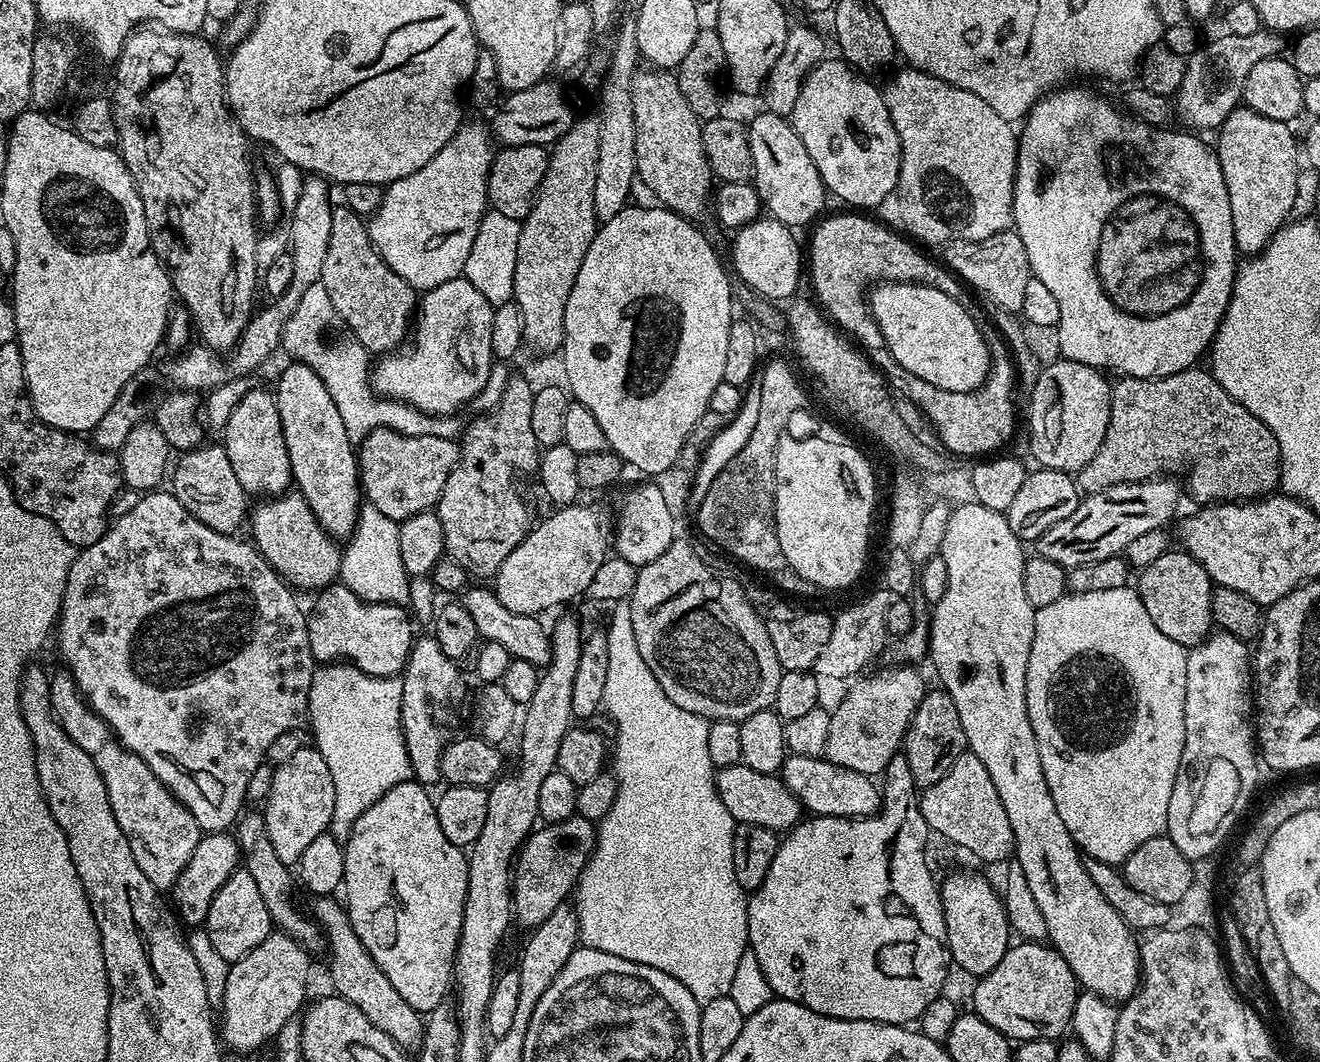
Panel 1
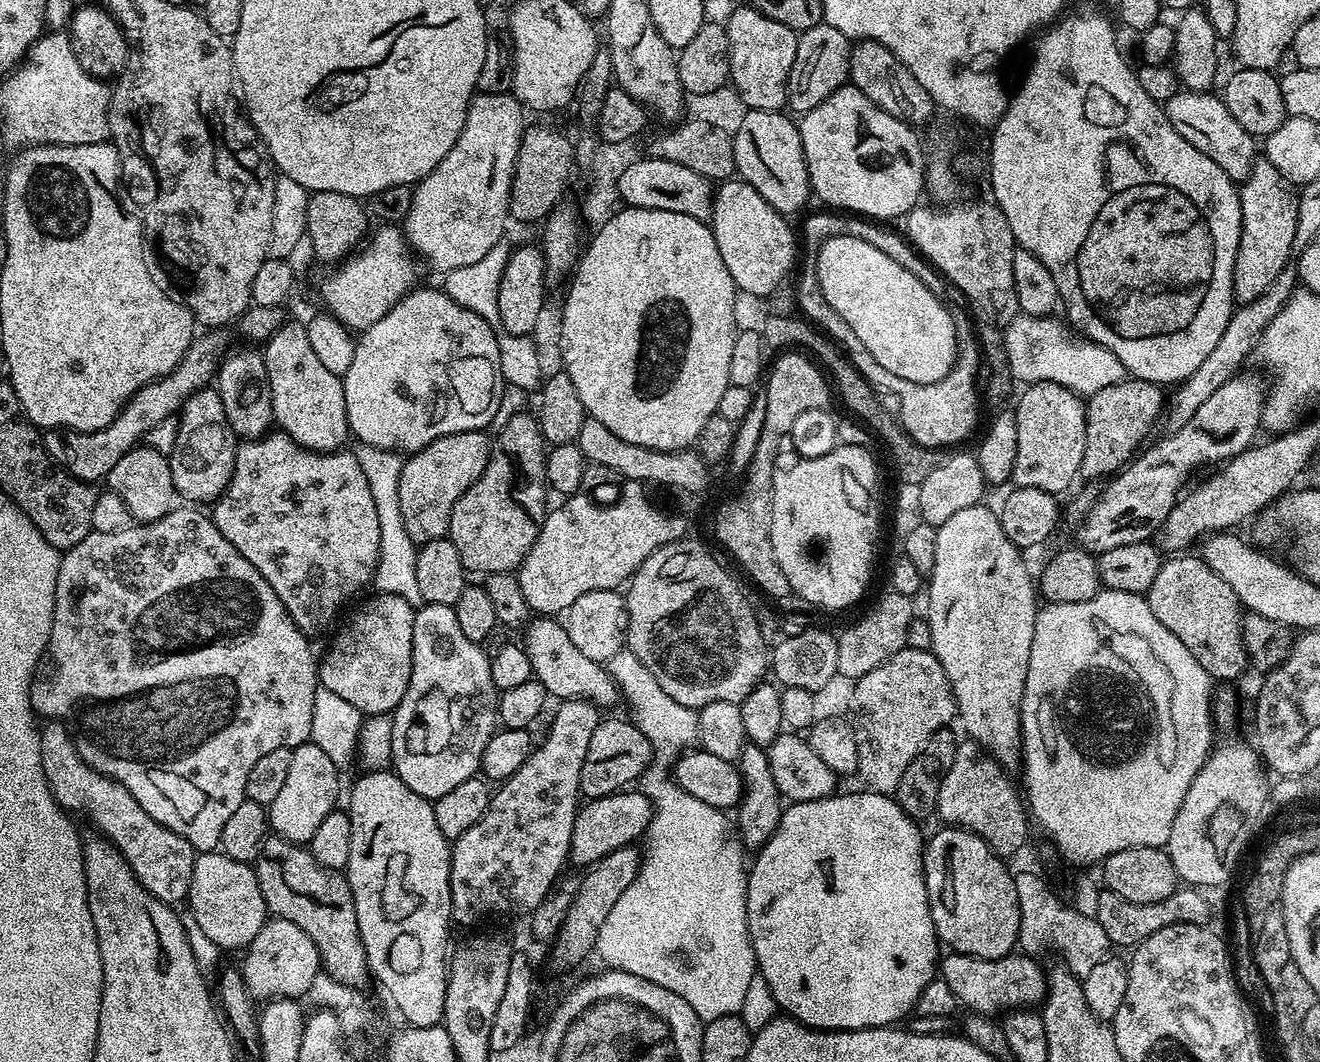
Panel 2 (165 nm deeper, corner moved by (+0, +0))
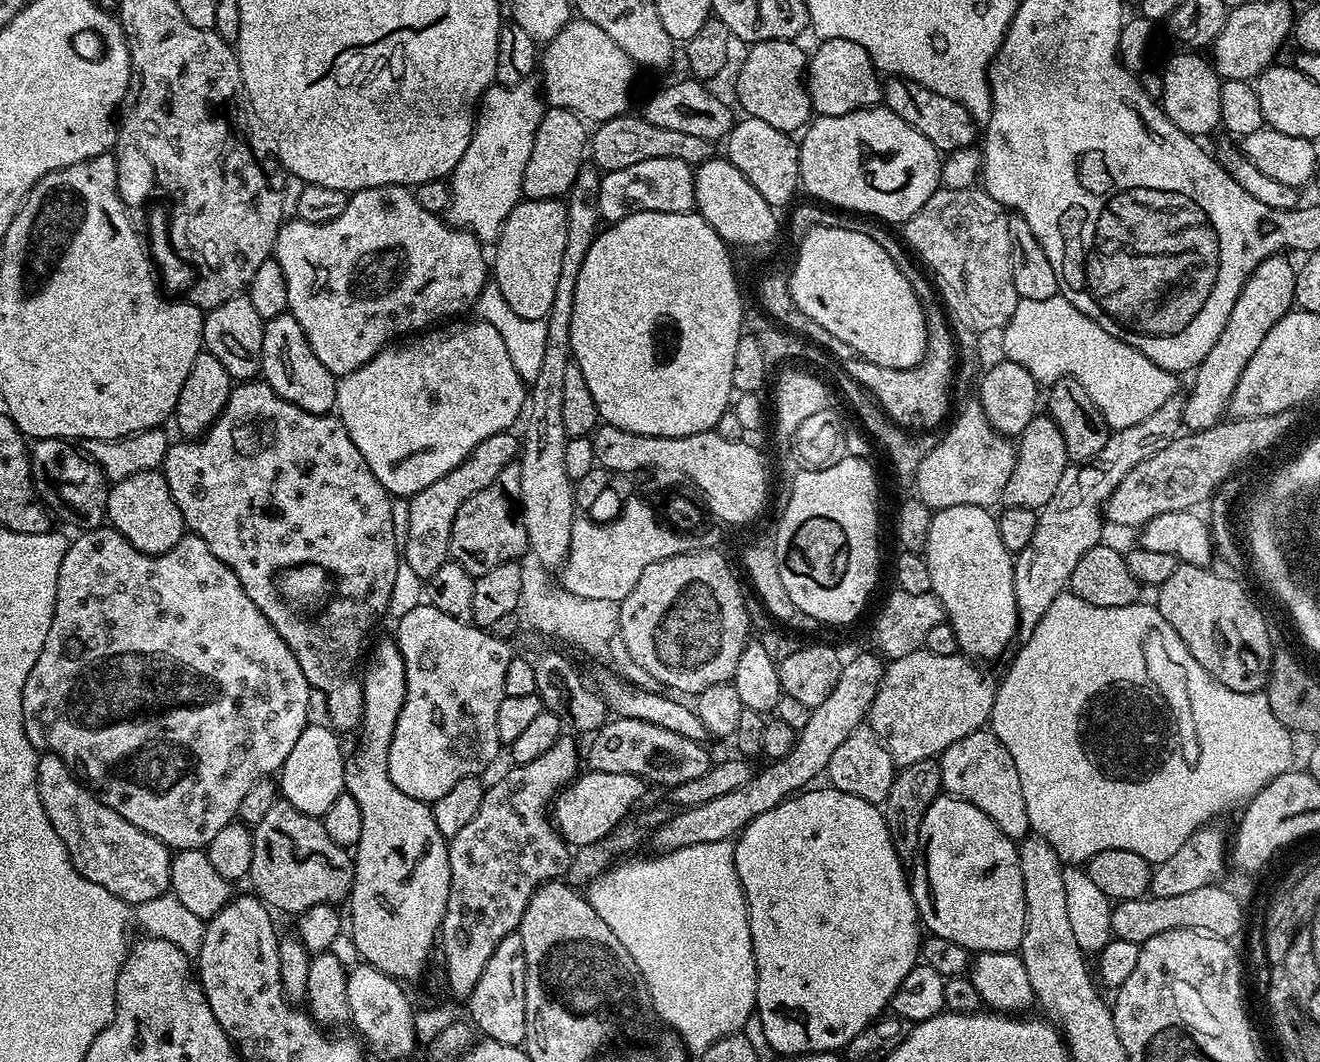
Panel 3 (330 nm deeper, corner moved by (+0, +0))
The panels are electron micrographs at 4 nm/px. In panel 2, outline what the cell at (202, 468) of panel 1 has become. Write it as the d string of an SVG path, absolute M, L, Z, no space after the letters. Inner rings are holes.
M212 386L198 390L180 409L178 419L178 438L174 442L174 450L167 453L176 491L183 499L184 496L188 499L185 501L200 506L215 502L232 481L238 447L238 437L228 424L220 393Z

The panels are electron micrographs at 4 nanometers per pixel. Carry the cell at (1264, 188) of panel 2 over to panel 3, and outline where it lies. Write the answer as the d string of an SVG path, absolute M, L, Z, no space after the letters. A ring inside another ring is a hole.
M1283 254L1268 256L1250 273L1234 302L1234 310L1230 310L1230 318L1222 334L1218 334L1218 342L1214 342L1214 350L1210 350L1210 354L1206 354L1206 358L1202 358L1202 362L1194 369L1196 381L1192 389L1186 392L1184 401L1185 429L1201 432L1225 419L1234 386L1238 386L1238 378L1242 378L1242 370L1246 370L1246 362L1254 358L1254 350L1262 346L1262 338L1270 334L1270 326L1293 311L1296 302L1296 273L1297 269L1292 268L1291 262Z

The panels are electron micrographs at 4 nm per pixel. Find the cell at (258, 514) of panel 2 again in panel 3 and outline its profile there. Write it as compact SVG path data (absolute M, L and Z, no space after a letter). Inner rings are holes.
M263 382L237 383L222 414L211 428L199 438L184 438L179 442L181 444L173 443L169 447L162 471L178 510L182 510L185 529L191 535L202 538L202 542L206 542L206 546L210 546L210 550L214 550L214 554L222 558L222 562L226 562L230 570L234 570L238 582L242 582L242 590L250 594L250 602L254 602L254 606L258 606L258 610L266 614L270 626L274 626L274 630L282 634L282 642L290 646L294 658L298 658L298 666L302 666L302 674L306 674L308 687L317 688L325 695L326 706L329 708L328 719L335 731L340 734L355 733L360 726L364 705L364 685L358 669L361 667L372 627L379 622L380 615L383 617L387 613L390 590L394 590L394 574L398 574L398 566L402 562L402 552L398 547L398 521L392 513L393 497L384 489L382 482L374 478L374 470L366 466L366 458L358 454L358 446L354 446L339 415L310 414L286 402L286 398L274 394L271 386Z

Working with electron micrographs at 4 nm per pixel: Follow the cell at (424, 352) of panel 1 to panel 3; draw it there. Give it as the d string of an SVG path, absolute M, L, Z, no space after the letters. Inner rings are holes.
M468 318L441 323L431 330L413 335L395 346L382 348L377 356L370 358L370 362L366 362L361 368L350 374L339 377L336 385L335 411L338 413L340 421L346 426L354 446L358 446L358 454L362 454L362 458L366 458L366 466L370 466L370 470L374 470L374 478L378 478L378 482L382 482L384 489L393 497L410 498L414 494L418 494L418 490L426 490L426 486L430 486L430 482L438 482L438 478L442 478L442 474L450 474L450 470L454 470L456 466L462 463L486 438L490 438L499 432L509 431L513 427L512 423L516 419L519 421L525 411L526 404L523 399L516 400L512 404L512 396L521 395L520 397L523 397L525 395L526 382L518 374L518 370L514 370L514 362L510 362L510 354L506 350L506 346L501 340L494 342L493 333L486 321L479 318L464 319Z

